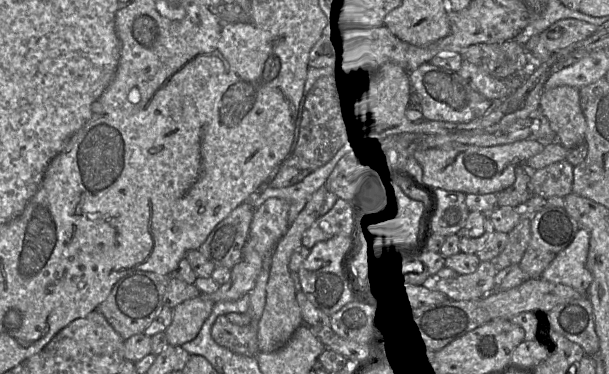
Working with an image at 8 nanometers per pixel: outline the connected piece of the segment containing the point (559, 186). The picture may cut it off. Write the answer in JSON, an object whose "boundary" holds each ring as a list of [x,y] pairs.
{"boundary":[[[564,159],[531,171],[530,194],[545,199],[552,196],[565,198],[572,193],[573,169],[574,166]]]}

